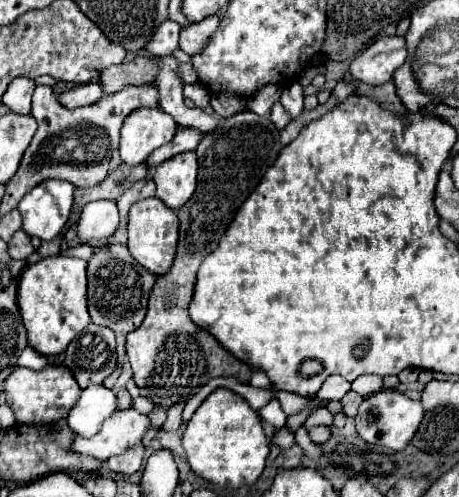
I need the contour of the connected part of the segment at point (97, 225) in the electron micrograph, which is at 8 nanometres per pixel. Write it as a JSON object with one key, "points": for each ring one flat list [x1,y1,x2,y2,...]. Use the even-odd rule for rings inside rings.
{"points":[[114,200,88,202,78,218,78,240,96,244,114,234,118,228,118,208]]}

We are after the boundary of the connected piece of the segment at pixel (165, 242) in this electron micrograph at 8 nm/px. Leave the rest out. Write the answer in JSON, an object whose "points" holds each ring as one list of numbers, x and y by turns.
{"points":[[158,198,138,200,130,208,128,218,128,250,138,264,142,264,148,272,162,276,170,270,178,244,178,216]]}

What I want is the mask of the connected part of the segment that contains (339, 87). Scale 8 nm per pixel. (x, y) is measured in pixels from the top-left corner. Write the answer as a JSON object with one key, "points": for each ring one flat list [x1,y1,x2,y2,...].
{"points":[[341,81,332,90,331,96,334,96,339,102,342,102,354,92,355,86,353,84]]}

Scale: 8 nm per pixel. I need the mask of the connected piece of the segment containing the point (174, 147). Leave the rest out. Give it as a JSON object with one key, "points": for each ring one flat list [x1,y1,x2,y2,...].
{"points":[[180,128,174,136,172,142,168,142,166,146,154,150,154,154,150,154,150,158,146,160,150,166,158,166,160,162,176,156,176,154,182,154,182,152,188,152,188,150,196,150,196,146,200,144,200,140,204,138,204,134,200,130,194,130,194,128]]}

